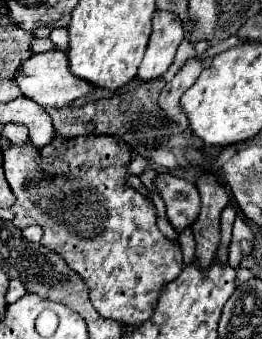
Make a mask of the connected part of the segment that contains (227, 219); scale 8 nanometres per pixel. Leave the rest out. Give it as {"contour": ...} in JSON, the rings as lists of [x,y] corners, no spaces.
{"contour":[[[227,204],[221,212],[221,248],[229,248],[231,244],[231,228],[233,228],[233,220],[235,220],[235,208],[233,204]]]}

